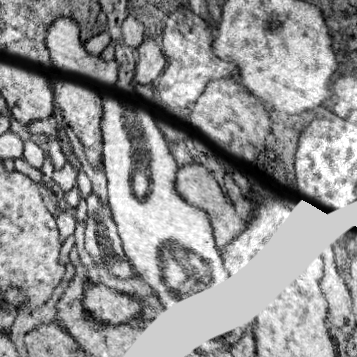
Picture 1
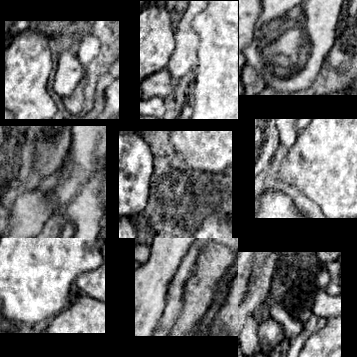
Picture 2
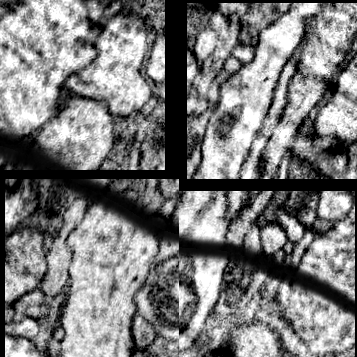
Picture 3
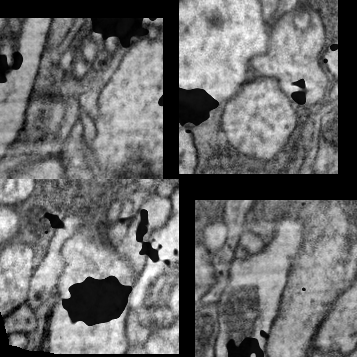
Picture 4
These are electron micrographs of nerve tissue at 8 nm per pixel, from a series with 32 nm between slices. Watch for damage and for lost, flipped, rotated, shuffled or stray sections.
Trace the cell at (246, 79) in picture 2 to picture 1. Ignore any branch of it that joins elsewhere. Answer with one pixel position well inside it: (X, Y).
(242, 351)

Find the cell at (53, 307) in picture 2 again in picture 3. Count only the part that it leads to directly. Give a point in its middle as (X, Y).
(30, 53)

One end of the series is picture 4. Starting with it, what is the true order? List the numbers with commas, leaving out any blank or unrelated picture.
4, 1, 3, 2

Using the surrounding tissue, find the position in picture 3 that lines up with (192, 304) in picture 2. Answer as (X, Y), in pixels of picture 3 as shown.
(298, 101)

